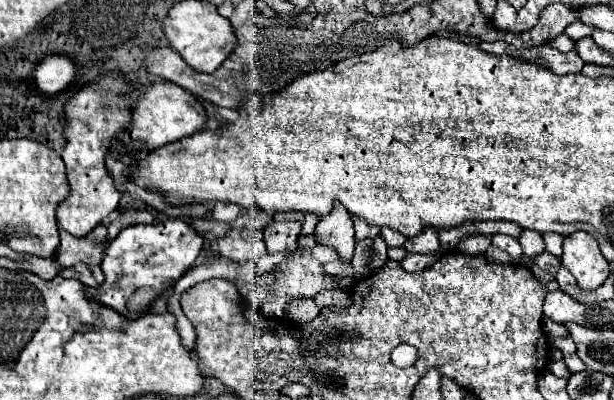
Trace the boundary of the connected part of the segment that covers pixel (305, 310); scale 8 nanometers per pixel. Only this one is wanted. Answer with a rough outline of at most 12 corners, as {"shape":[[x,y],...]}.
{"shape":[[289,297],[285,315],[307,323],[319,315],[313,297]]}

